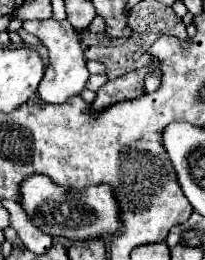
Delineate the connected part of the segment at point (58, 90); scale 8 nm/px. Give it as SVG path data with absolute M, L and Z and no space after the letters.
M28 20L24 22L24 30L32 36L36 36L46 48L48 48L48 56L50 56L50 64L46 66L44 78L40 82L40 90L38 96L42 102L48 104L64 104L68 102L68 98L78 96L88 80L88 70L86 70L86 58L80 46L80 38L78 32L70 26L68 20Z

